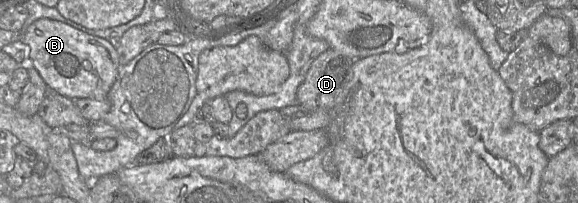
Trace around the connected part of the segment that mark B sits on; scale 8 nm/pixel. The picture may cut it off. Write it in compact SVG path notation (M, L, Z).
M40 18L28 27L22 27L22 40L29 46L30 55L27 62L19 66L27 70L34 67L46 85L53 91L70 99L92 98L103 100L117 81L120 62L116 48L107 40L80 31L63 22Z

